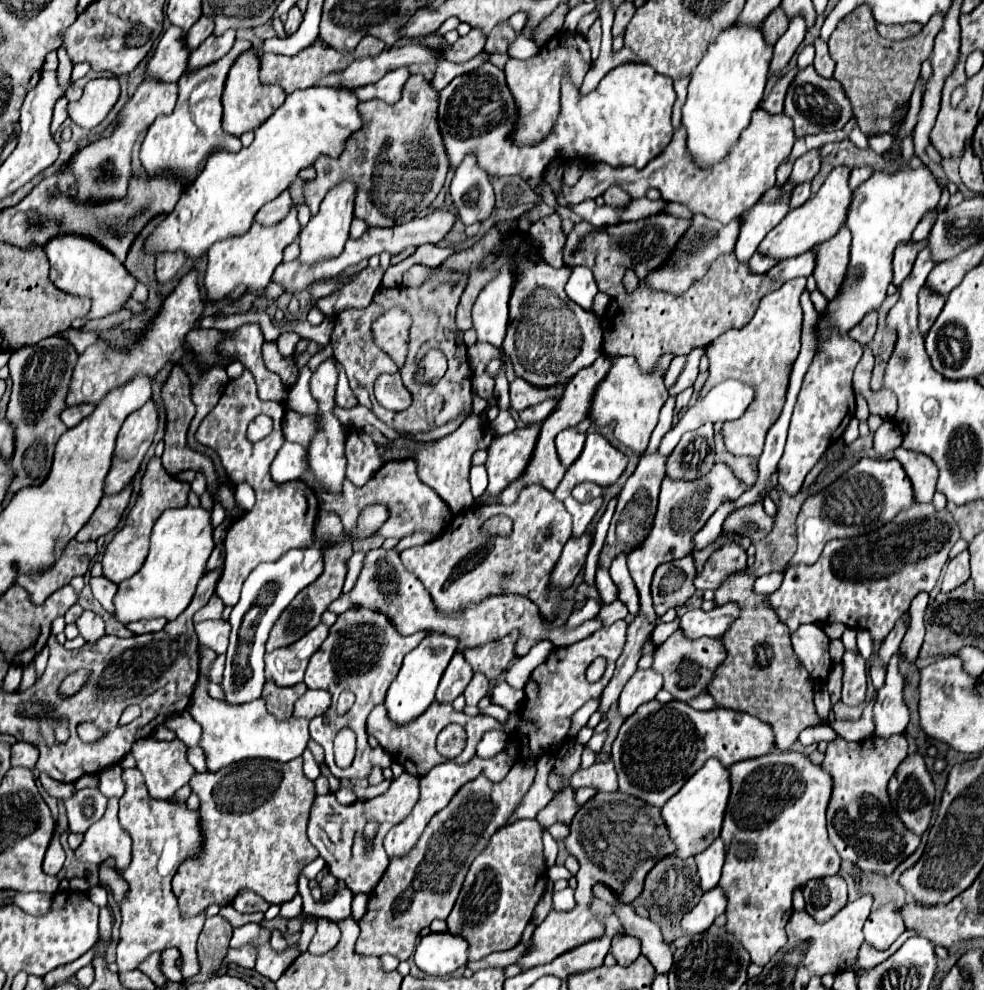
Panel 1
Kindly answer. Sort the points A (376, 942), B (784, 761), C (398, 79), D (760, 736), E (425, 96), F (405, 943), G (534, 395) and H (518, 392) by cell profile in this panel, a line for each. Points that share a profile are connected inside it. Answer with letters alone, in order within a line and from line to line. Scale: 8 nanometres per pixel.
A F
B
C
D
E
G H

